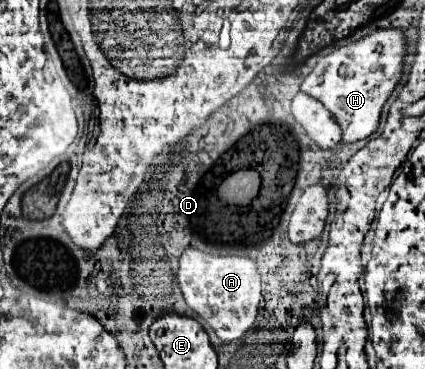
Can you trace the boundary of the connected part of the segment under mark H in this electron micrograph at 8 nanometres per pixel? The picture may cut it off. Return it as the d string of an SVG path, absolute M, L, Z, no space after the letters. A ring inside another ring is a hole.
M394 29L374 31L350 45L324 55L302 81L300 91L318 99L342 129L342 145L370 137L378 129L380 111L400 81L404 61L404 37Z

